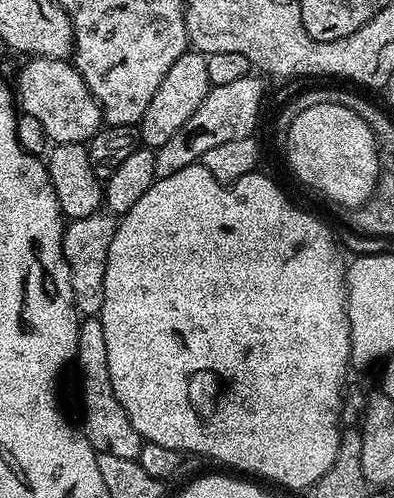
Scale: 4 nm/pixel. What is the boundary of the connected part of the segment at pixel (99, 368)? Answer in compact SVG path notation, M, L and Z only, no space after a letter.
M88 316L81 321L74 358L80 361L80 370L84 373L84 437L97 454L139 459L145 441L134 424L130 424L130 416L126 416L122 404L118 404L118 396L114 396L110 368L106 364L106 336L102 336L102 320L98 316Z

